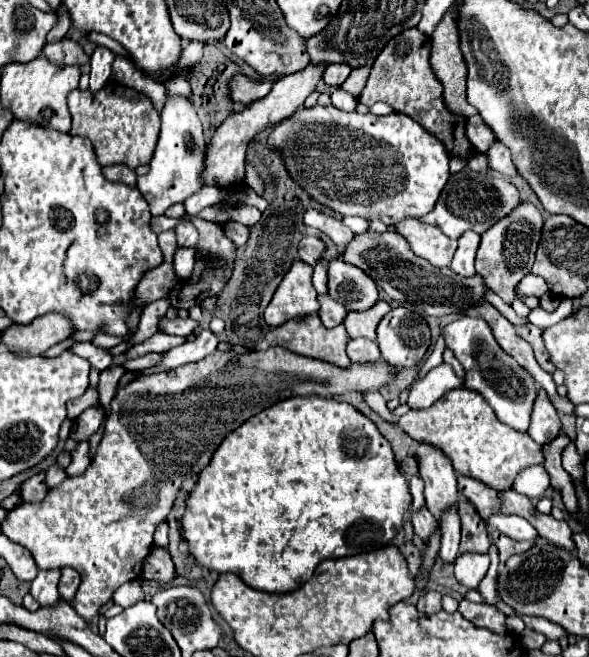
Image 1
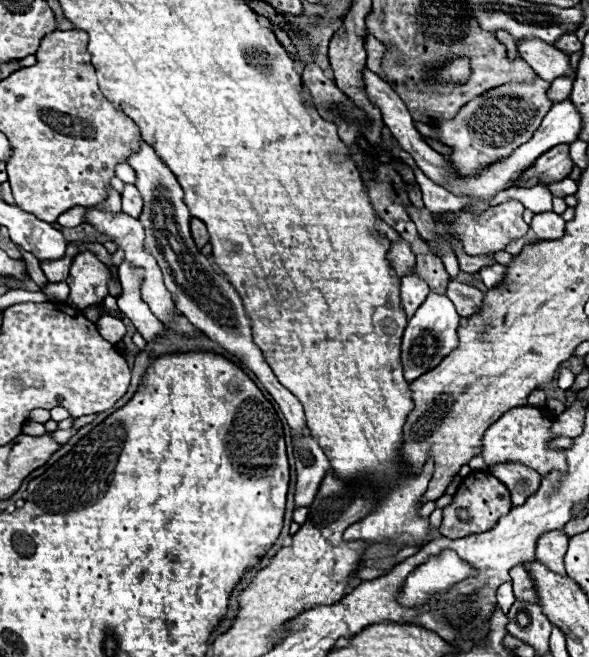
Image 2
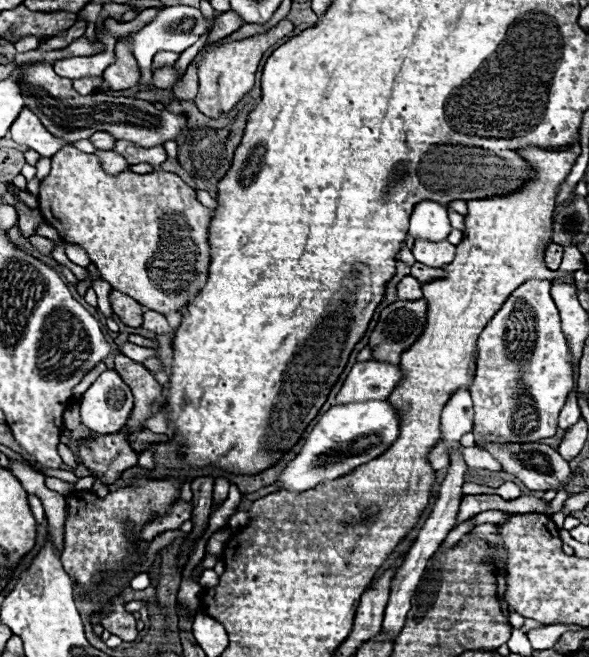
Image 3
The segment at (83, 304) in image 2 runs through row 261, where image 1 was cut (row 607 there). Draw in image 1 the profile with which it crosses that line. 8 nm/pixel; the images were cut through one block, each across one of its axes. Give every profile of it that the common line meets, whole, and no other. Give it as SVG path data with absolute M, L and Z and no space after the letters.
M268 348L264 352L250 354L216 350L204 360L178 366L170 372L140 376L126 388L118 390L112 398L112 410L106 420L102 440L86 472L82 476L68 476L60 486L48 490L40 504L22 502L16 506L2 522L2 534L26 546L40 570L56 570L64 566L78 570L82 582L76 598L72 600L72 608L76 608L84 620L92 620L98 614L98 608L112 598L112 592L118 586L142 576L144 560L152 550L154 530L158 524L166 522L184 476L206 468L214 450L230 432L268 406L292 396L316 394L332 398L352 390L370 392L390 380L392 372L386 362L336 368L334 364L324 364L322 360L310 360L296 356L294 352L284 352L284 348Z

